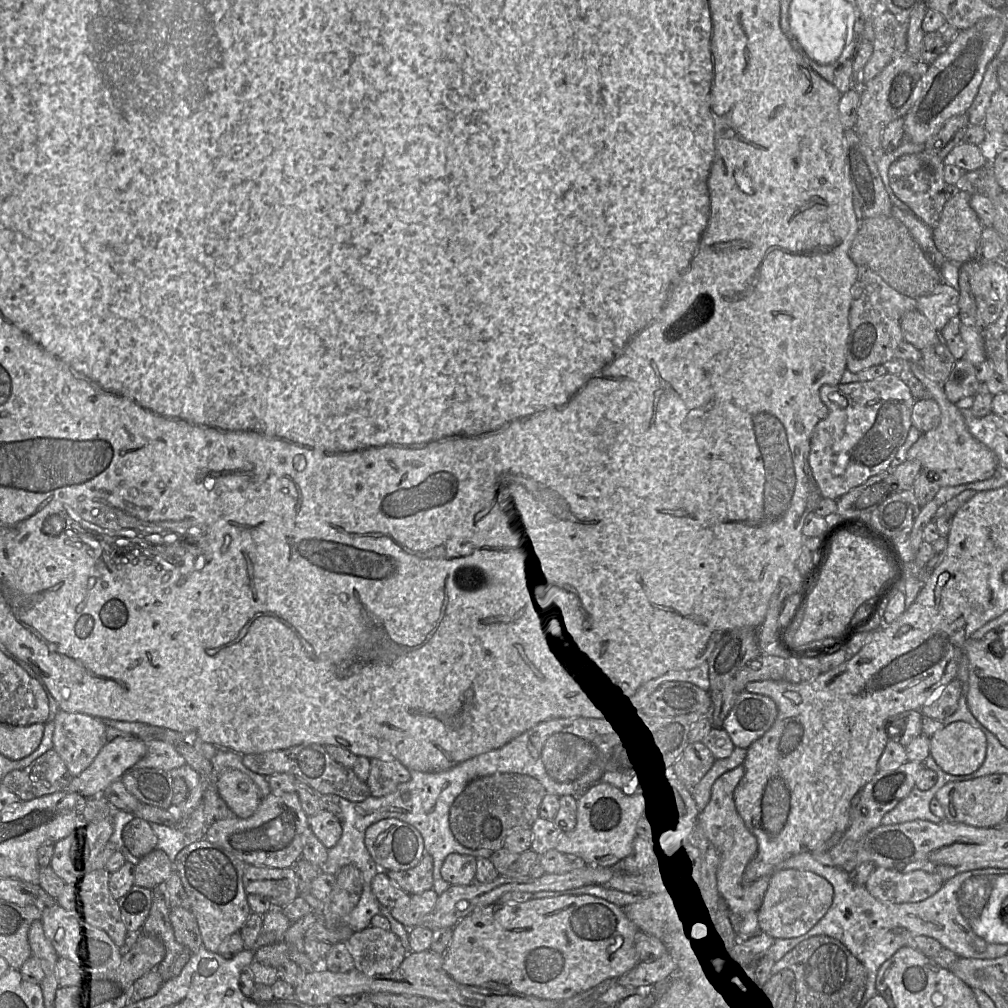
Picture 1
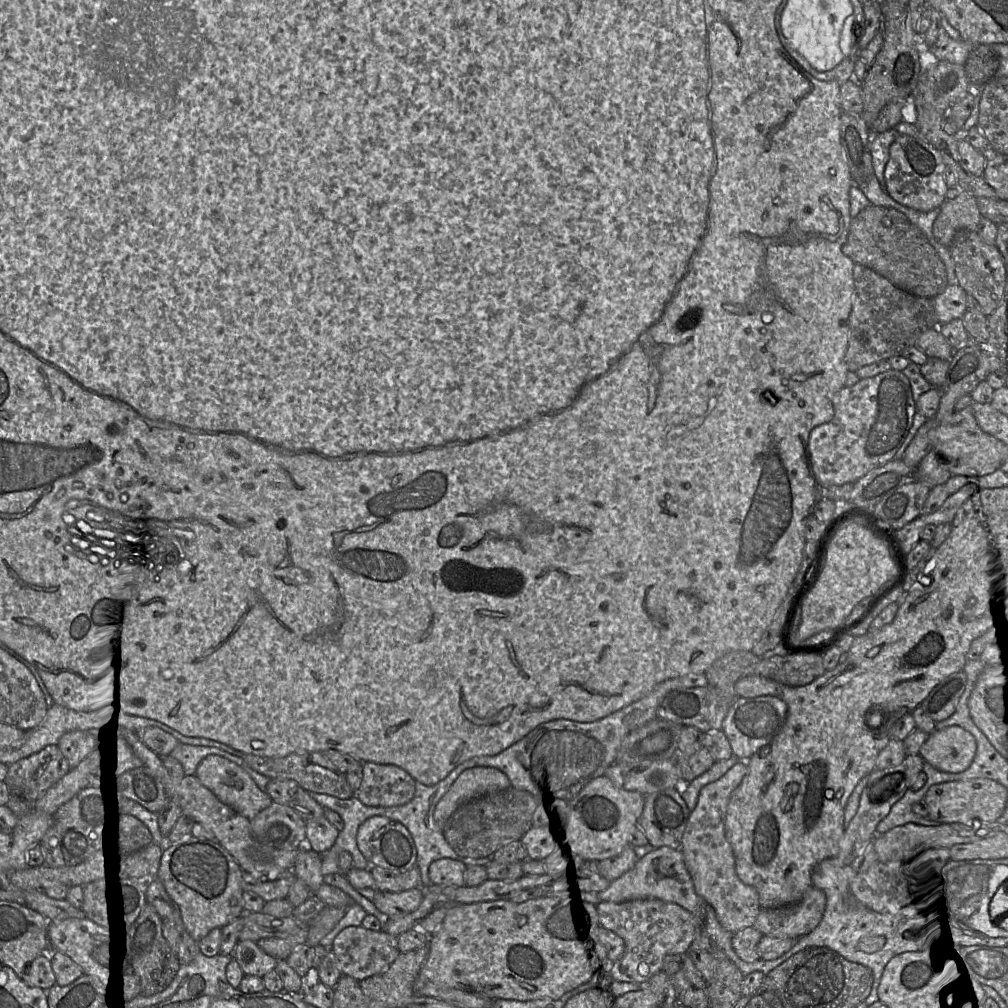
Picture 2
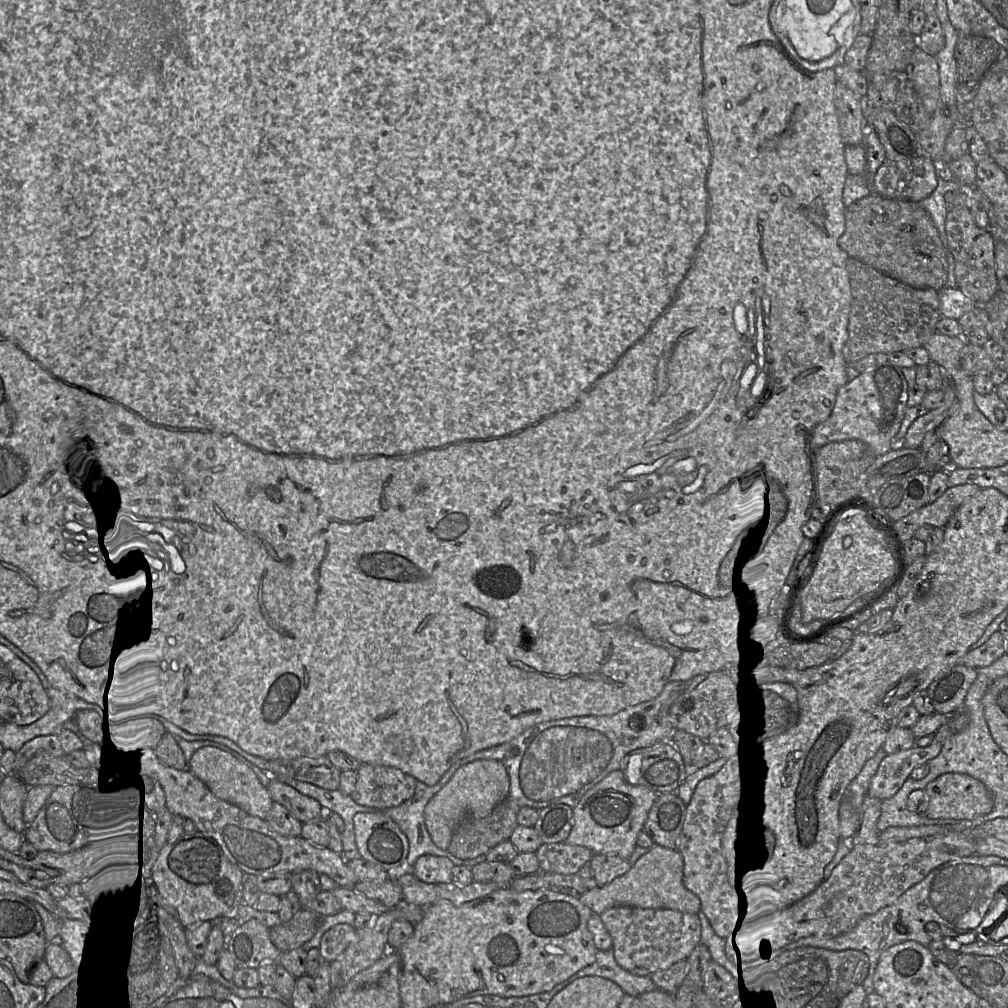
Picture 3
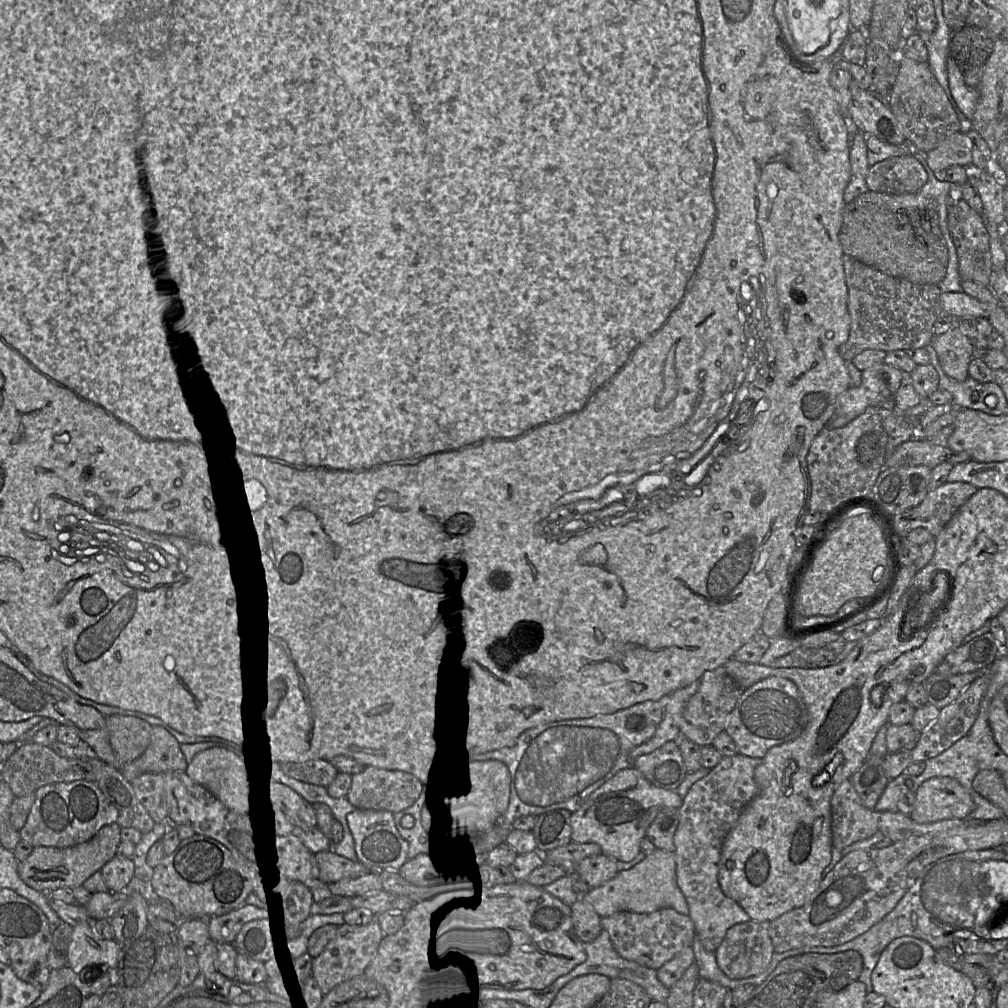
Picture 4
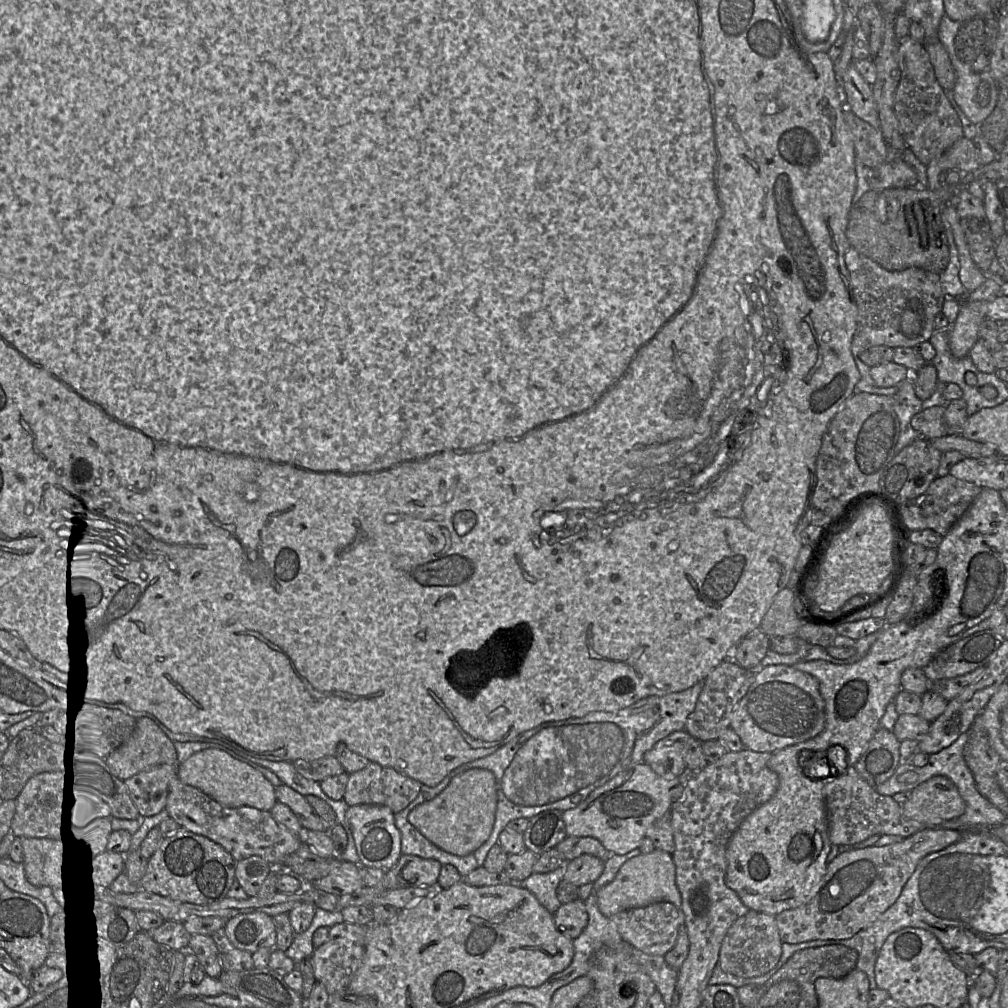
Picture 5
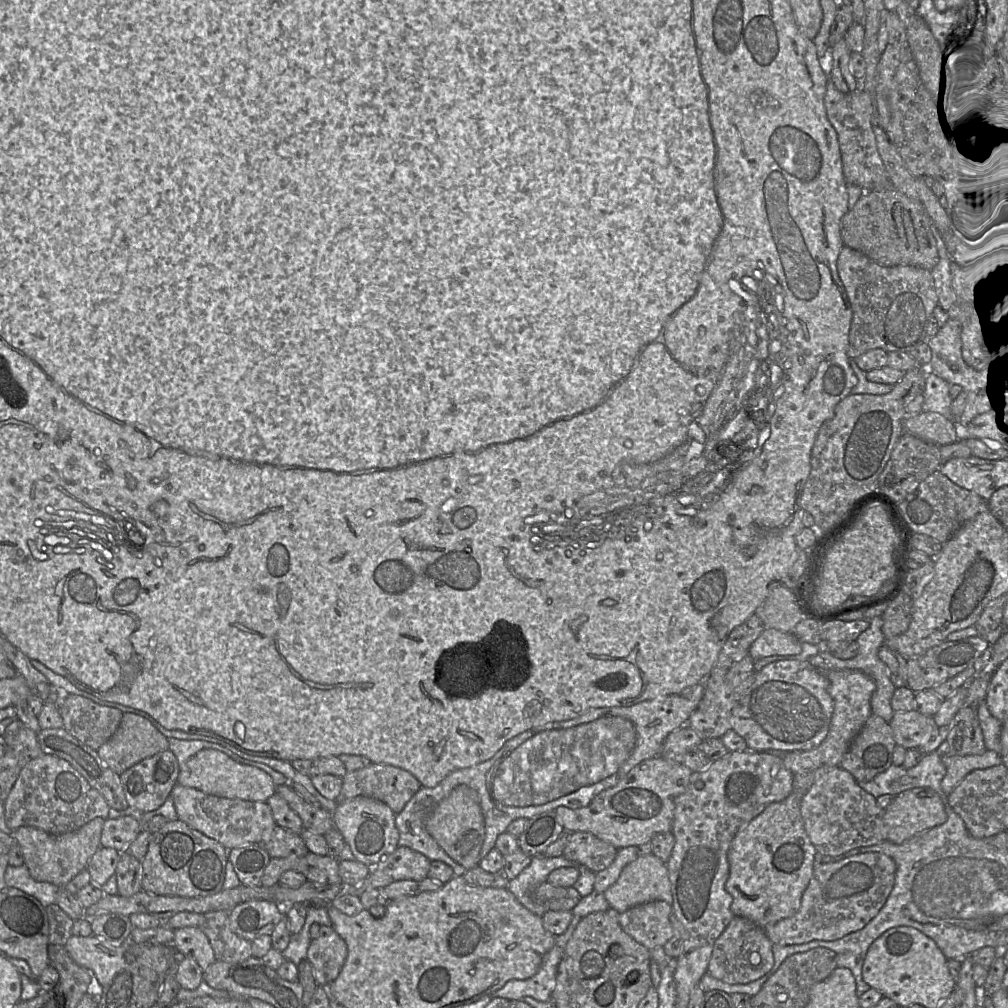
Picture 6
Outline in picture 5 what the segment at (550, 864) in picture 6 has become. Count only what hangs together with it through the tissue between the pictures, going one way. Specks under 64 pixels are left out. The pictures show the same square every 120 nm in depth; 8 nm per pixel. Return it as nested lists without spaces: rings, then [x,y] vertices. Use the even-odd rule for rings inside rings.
[[[564,860],[554,871],[548,873],[532,873],[523,882],[519,882],[521,887],[533,893],[540,904],[552,914],[562,905],[557,898],[556,891],[558,885],[563,881],[568,863],[568,860]]]

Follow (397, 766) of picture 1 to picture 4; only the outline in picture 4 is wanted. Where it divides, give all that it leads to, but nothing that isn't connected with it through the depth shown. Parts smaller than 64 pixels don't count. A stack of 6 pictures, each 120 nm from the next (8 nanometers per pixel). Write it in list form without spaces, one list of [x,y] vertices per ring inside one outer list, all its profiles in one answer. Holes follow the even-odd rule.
[[[367,766],[352,775],[346,798],[356,809],[385,810],[394,814],[409,807],[420,785],[417,777],[410,773]]]

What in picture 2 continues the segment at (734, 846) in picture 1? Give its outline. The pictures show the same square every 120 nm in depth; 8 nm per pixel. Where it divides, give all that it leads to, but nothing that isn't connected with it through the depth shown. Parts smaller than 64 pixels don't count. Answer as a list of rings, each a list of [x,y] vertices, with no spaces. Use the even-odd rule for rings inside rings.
[[[740,760],[722,777],[701,789],[697,806],[690,813],[680,847],[696,893],[713,908],[722,928],[733,934],[754,926],[762,910],[756,889],[744,884],[737,875],[733,849],[725,835],[728,804],[733,791],[746,775],[747,768],[746,761]]]

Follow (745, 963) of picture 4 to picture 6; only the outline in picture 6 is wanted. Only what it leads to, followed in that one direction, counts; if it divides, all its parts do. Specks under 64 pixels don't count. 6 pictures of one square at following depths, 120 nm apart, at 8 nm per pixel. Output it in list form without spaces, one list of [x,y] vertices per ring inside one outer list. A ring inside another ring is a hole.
[[[734,916],[715,941],[707,973],[726,984],[748,984],[767,974],[773,967],[773,943],[765,929],[752,921]]]

